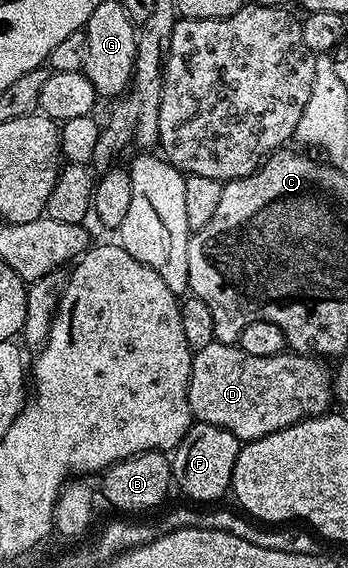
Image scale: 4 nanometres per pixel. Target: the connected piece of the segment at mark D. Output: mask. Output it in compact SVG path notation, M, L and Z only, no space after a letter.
M215 340L208 348L193 351L190 360L188 404L197 421L228 428L245 444L288 428L306 418L317 418L327 413L332 403L332 370L321 357L301 352L283 352L276 356L248 356L237 344Z

